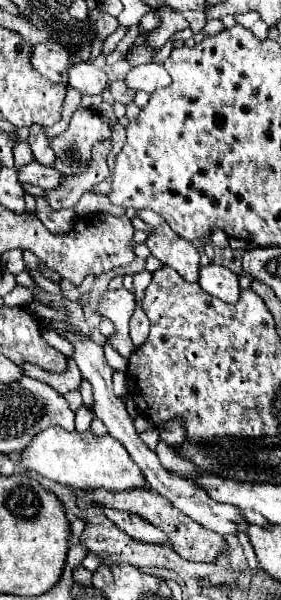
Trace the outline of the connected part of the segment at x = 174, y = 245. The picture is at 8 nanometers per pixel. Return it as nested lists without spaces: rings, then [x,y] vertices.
[[[139,210],[139,218],[153,226],[153,234],[147,238],[147,246],[153,256],[157,256],[165,266],[177,270],[187,282],[197,282],[199,278],[199,252],[197,248],[177,236],[159,214],[151,210]]]

